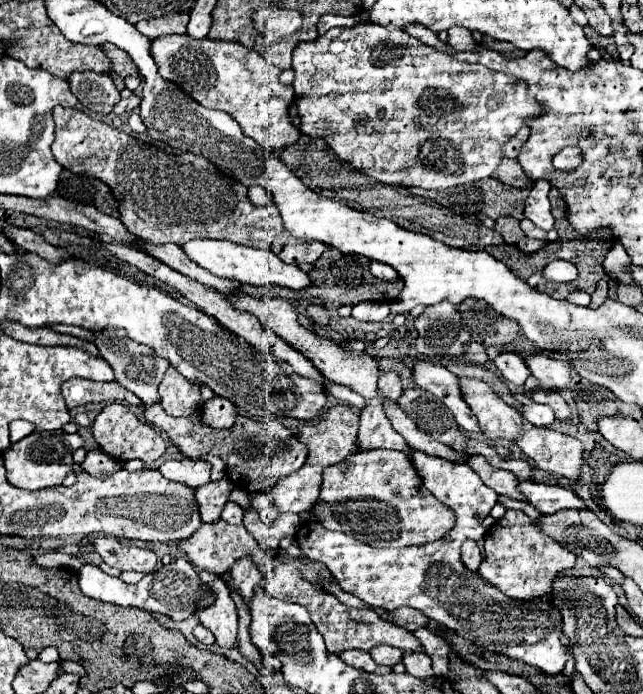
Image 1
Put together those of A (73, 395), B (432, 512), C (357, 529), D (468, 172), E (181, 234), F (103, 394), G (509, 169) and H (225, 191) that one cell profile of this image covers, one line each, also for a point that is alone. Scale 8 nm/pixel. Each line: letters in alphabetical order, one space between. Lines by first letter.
A F
B C
D
E H
G

